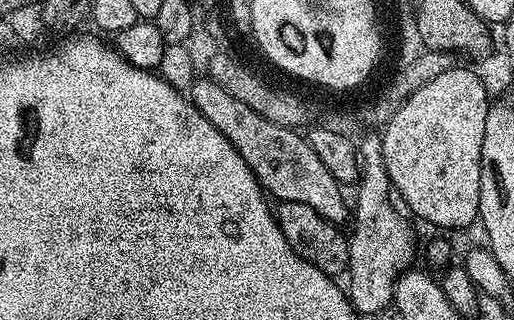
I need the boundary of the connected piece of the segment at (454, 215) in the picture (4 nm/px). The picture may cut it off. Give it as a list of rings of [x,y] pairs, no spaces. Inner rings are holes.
[[[454,67],[445,71],[443,75],[439,75],[435,79],[430,80],[429,83],[426,83],[423,87],[421,87],[419,91],[413,92],[413,95],[409,96],[408,101],[404,105],[400,106],[400,108],[396,110],[395,114],[391,116],[390,120],[386,122],[385,128],[387,128],[387,130],[382,130],[381,136],[383,138],[383,158],[385,159],[385,171],[387,172],[387,174],[389,175],[389,179],[391,180],[392,190],[394,190],[394,192],[397,194],[398,200],[400,202],[402,202],[401,200],[403,200],[404,203],[407,204],[408,207],[411,208],[412,211],[415,212],[421,220],[428,221],[428,223],[431,225],[436,225],[436,227],[439,228],[437,229],[439,231],[445,231],[441,229],[467,229],[470,227],[471,224],[476,224],[476,222],[479,221],[479,204],[481,203],[481,159],[483,158],[483,156],[481,155],[481,143],[485,139],[485,119],[487,118],[488,108],[489,96],[485,87],[482,86],[482,81],[478,77],[476,70],[471,67],[469,67],[469,69],[460,69],[460,67]]]

